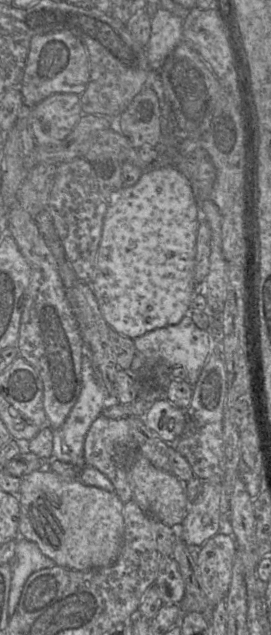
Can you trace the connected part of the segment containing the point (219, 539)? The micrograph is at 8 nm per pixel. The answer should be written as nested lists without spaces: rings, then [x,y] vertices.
[[[216,534],[196,550],[196,578],[205,599],[185,595],[179,603],[183,613],[203,612],[225,600],[237,545],[233,535]]]

